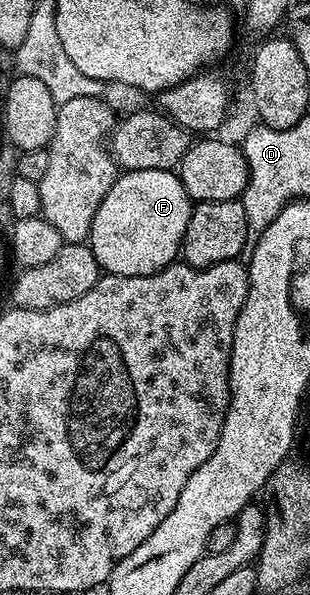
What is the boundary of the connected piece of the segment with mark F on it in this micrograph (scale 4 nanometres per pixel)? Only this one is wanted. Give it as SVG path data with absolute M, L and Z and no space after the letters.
M144 169L119 174L100 201L88 246L99 268L111 275L151 275L179 258L192 200L174 171Z

